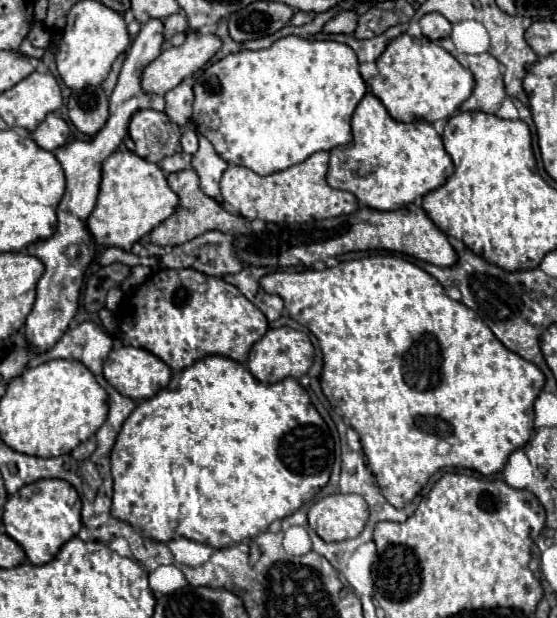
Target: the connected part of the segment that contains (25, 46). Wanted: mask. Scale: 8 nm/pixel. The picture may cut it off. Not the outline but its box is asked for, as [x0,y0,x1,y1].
[18,39,46,59]

